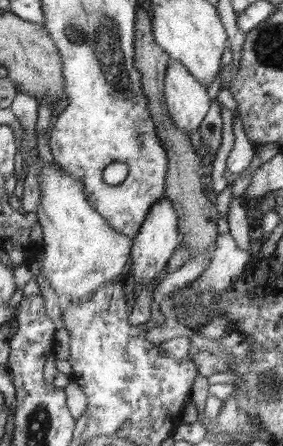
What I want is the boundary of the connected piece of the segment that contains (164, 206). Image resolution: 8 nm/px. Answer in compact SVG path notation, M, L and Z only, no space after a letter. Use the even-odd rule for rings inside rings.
M164 197L156 205L152 206L152 210L145 218L145 222L142 223L140 232L134 237L131 270L135 282L140 281L142 286L144 286L154 277L158 277L155 282L159 283L161 278L166 276L166 274L162 275L162 271L166 268L174 248L180 243L177 220L177 209L168 197Z

